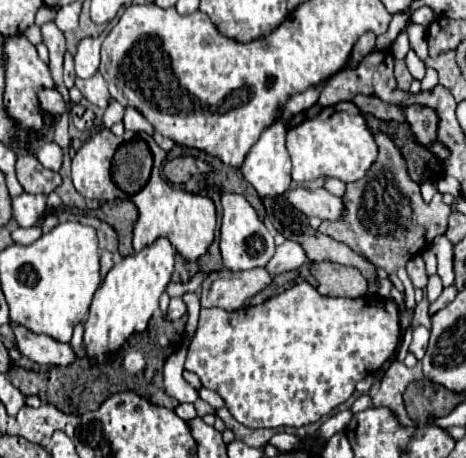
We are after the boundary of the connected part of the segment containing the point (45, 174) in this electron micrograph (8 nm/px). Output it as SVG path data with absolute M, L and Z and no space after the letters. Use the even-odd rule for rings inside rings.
M18 156L16 174L24 192L30 194L50 194L62 182L58 172L44 168L34 156Z

